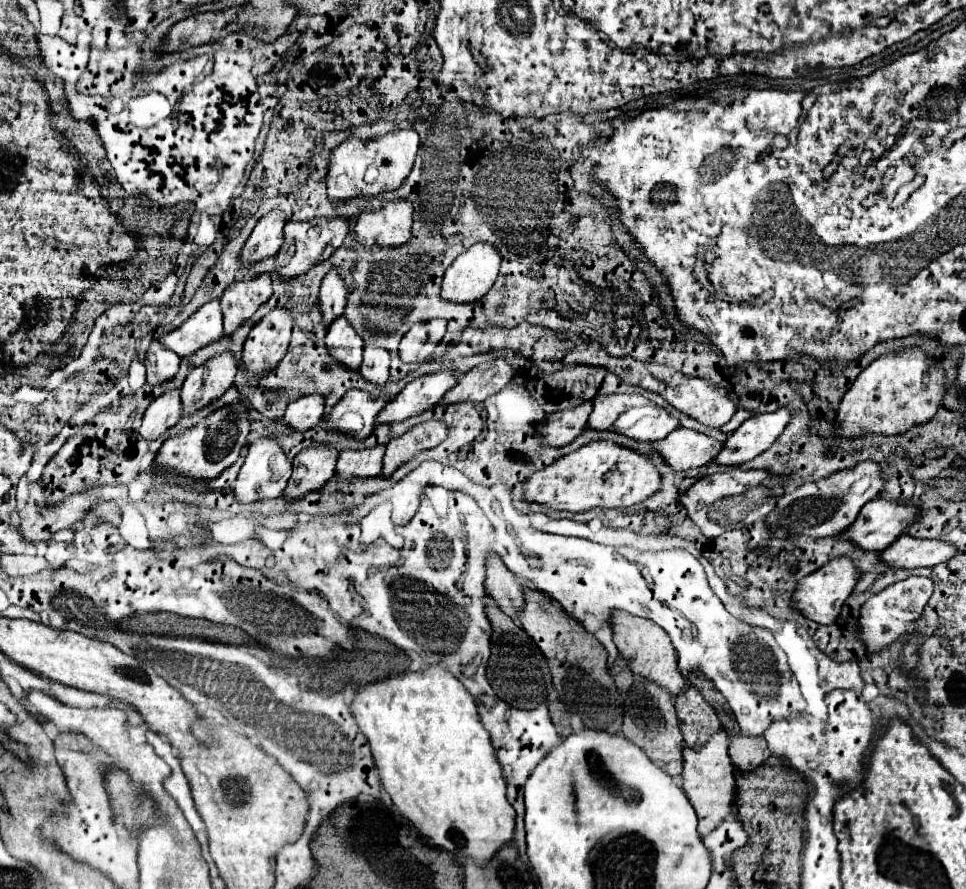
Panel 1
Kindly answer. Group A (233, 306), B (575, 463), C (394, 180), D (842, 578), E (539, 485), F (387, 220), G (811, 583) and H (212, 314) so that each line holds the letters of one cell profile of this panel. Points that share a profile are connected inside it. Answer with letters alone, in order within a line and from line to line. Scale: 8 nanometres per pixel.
A
B E
C
D G
F
H

